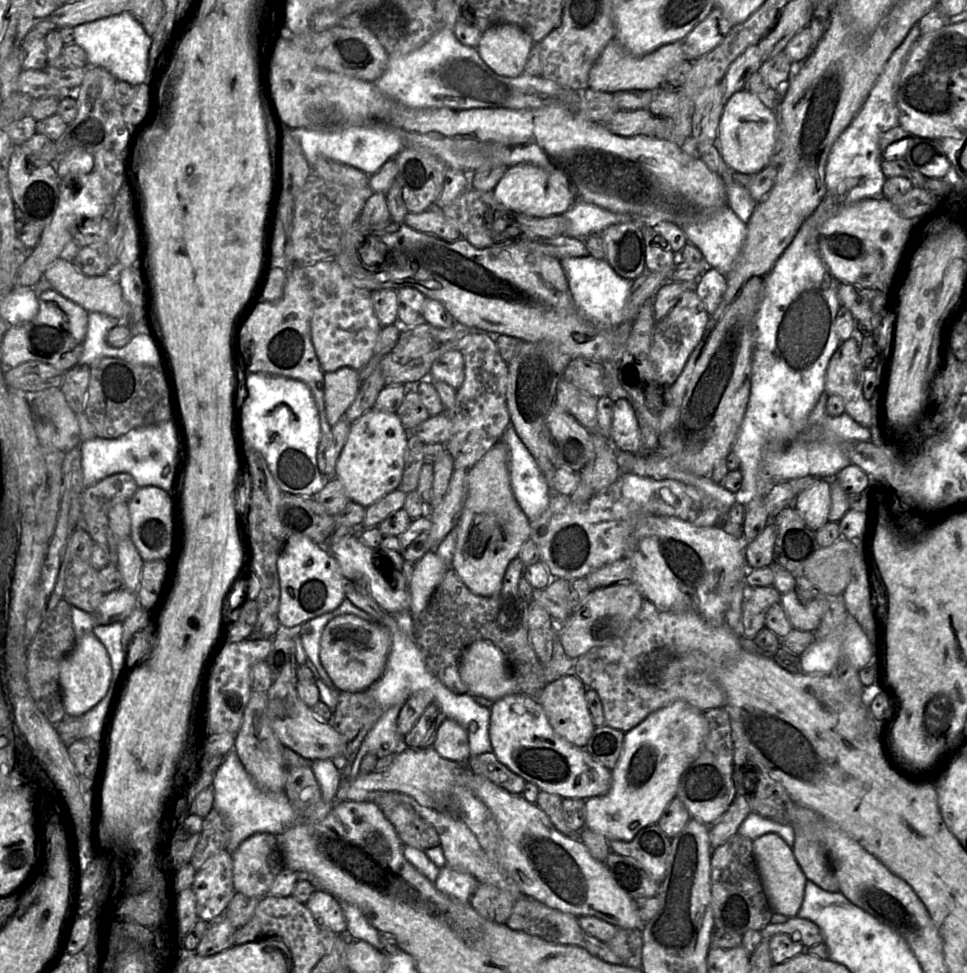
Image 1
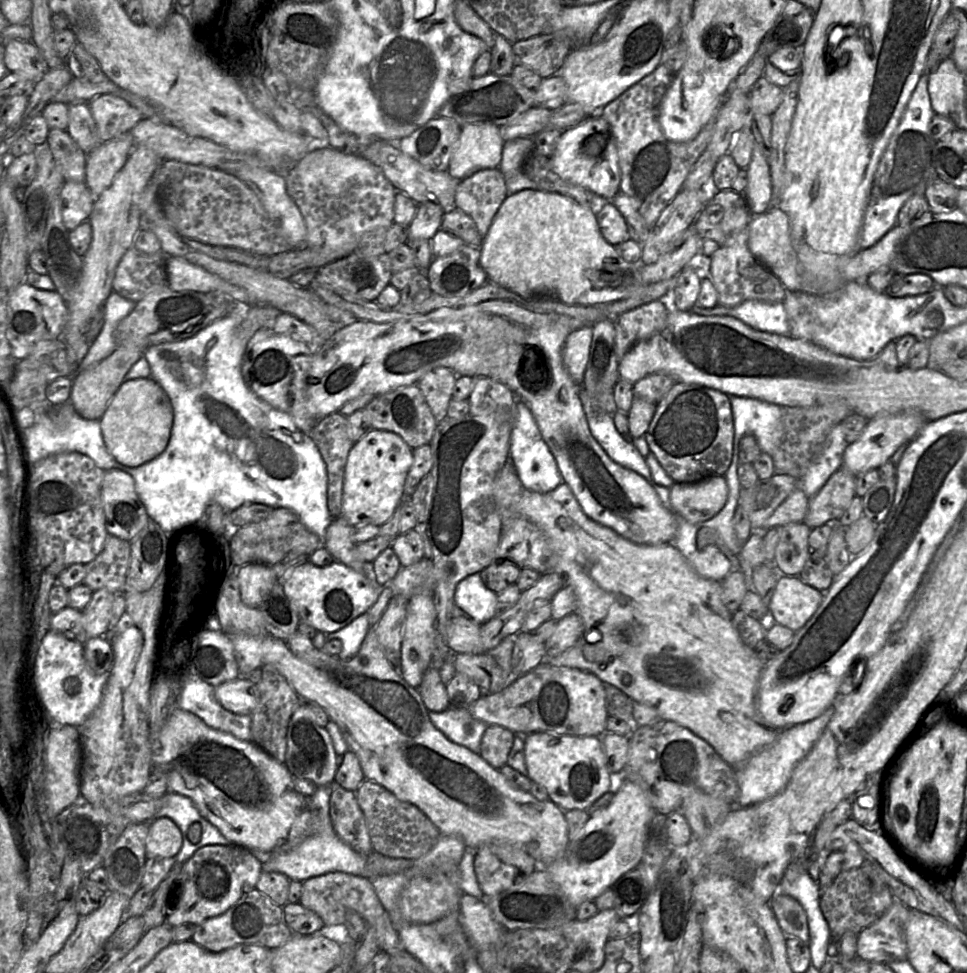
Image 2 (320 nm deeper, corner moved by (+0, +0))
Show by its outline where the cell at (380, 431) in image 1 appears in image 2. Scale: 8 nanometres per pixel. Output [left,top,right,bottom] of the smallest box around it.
[342,429,413,525]

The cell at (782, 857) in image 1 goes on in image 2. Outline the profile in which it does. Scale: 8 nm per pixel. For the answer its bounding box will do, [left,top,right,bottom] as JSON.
[769,892,809,944]

